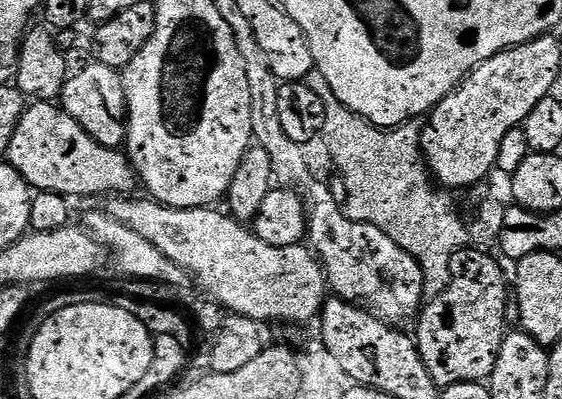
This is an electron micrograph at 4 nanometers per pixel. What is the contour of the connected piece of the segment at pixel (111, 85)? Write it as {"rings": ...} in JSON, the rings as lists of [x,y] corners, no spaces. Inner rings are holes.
{"rings":[[[89,63],[85,69],[71,74],[64,82],[58,98],[60,108],[70,119],[84,128],[86,135],[93,137],[102,147],[119,150],[126,141],[126,110],[124,107],[124,83],[117,70]]]}

